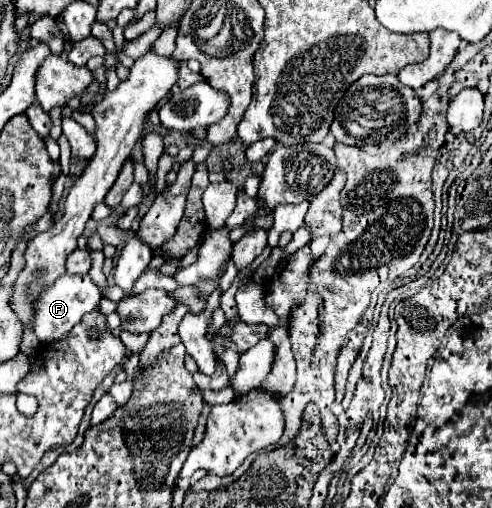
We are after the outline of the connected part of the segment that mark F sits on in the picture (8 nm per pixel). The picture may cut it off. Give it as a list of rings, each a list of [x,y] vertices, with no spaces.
[[[62,275],[58,283],[54,283],[50,289],[42,291],[38,301],[34,303],[36,315],[34,315],[34,333],[40,342],[51,343],[63,339],[70,333],[70,329],[80,323],[82,315],[98,307],[100,303],[100,291],[96,283],[90,279],[90,275]]]

